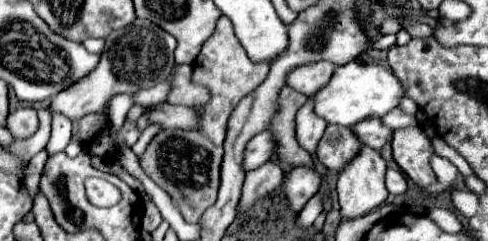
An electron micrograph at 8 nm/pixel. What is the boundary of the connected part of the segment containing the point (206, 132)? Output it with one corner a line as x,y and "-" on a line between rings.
221,16
213,36
205,42
205,48
201,48
201,54
193,62
193,80
205,84
211,90
211,102
203,110
199,110
201,128
193,132
163,130
155,136
155,140
141,156
141,168
145,170
145,174
175,198
175,204
187,222
197,224
203,212
215,204
229,114
243,96
253,92
265,80
267,72
269,64
251,62
233,32
231,20
227,16

